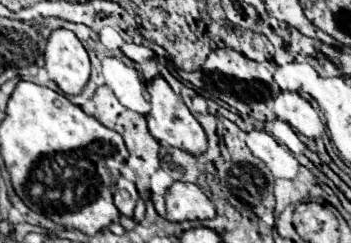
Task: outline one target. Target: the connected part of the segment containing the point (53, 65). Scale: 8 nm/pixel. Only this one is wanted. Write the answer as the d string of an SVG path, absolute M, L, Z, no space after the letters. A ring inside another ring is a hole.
M54 29L44 51L50 79L66 95L78 95L90 77L90 59L80 39L68 29Z

